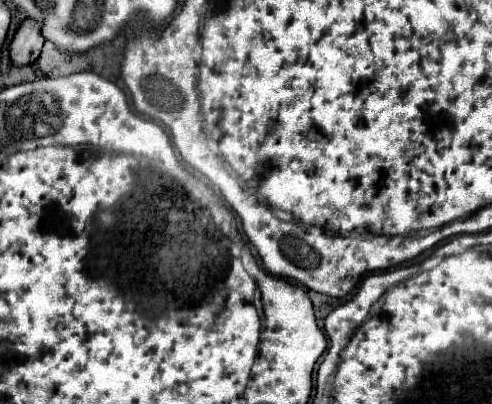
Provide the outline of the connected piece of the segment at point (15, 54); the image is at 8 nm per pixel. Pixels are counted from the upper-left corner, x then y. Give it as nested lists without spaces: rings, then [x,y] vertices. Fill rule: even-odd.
[[[25,20],[21,24],[21,28],[17,30],[9,46],[11,60],[15,66],[27,66],[39,58],[43,42],[45,42],[39,30],[41,30],[41,24],[35,20]]]

